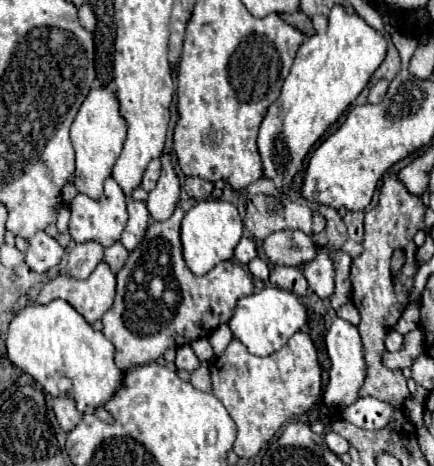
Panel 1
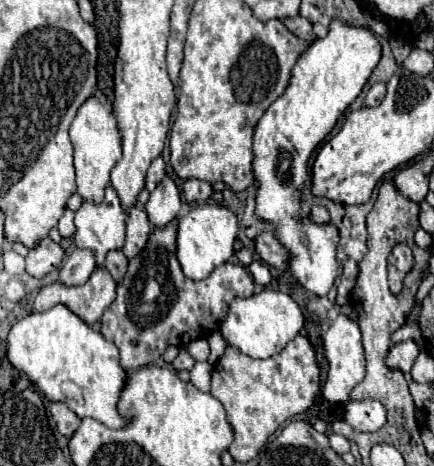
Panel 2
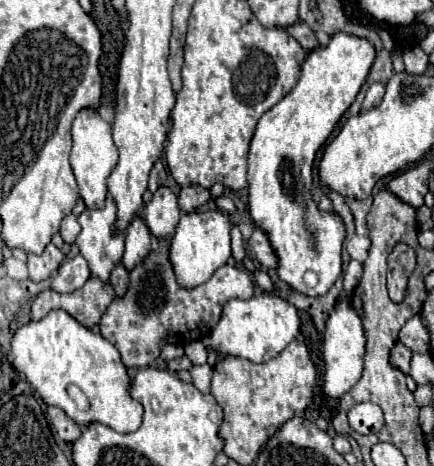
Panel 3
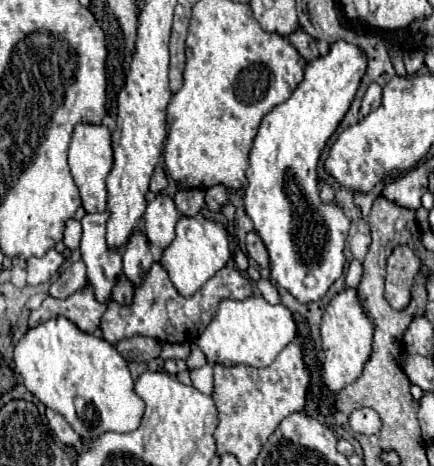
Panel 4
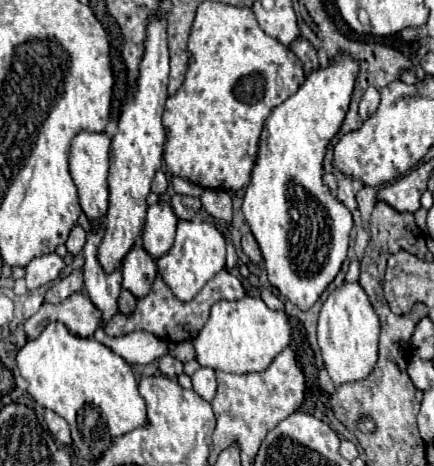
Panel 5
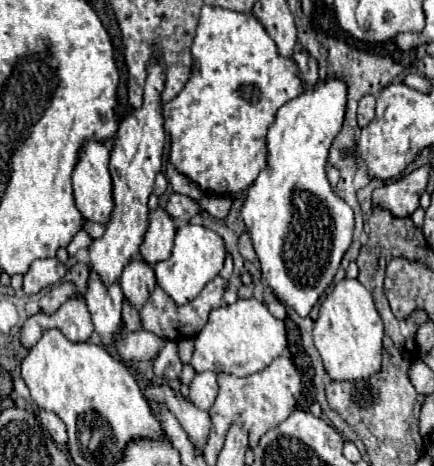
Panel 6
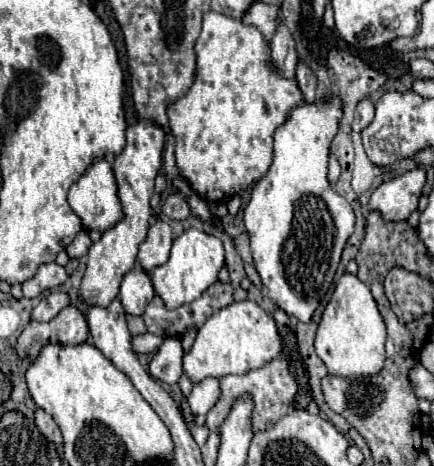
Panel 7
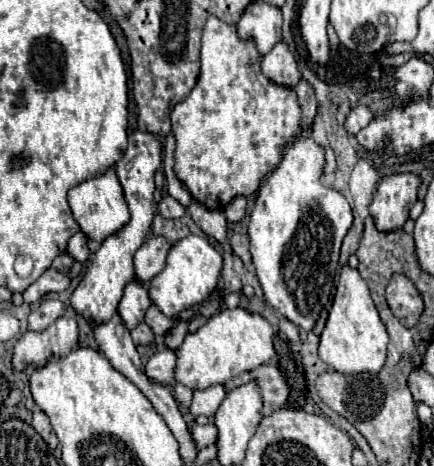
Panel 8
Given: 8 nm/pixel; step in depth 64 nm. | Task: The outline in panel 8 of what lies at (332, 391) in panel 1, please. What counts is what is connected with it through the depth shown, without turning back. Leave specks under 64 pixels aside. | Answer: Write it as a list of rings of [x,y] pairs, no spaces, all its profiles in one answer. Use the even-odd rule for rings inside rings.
[[[344,266],[340,282],[336,286],[334,304],[328,312],[326,328],[320,336],[320,358],[342,374],[360,374],[360,372],[376,374],[384,366],[386,346],[388,334],[370,298],[368,284],[362,280],[356,268]]]

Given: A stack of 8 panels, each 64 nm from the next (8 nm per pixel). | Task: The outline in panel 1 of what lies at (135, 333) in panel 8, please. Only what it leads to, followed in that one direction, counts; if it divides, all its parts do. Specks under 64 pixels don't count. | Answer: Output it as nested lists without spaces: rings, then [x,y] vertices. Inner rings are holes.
[[[116,242],[112,248],[108,248],[108,250],[104,252],[104,262],[110,266],[110,270],[112,270],[114,274],[124,266],[126,258],[128,258],[128,252],[126,252],[126,248],[122,246],[122,242]]]

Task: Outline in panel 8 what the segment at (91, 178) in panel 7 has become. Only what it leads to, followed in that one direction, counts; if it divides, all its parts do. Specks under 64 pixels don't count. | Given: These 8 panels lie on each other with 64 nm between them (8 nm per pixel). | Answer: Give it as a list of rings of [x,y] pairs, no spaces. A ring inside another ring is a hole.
[[[110,168],[106,174],[102,174],[98,178],[92,178],[92,180],[86,180],[86,182],[74,186],[68,192],[68,202],[70,202],[72,214],[74,214],[80,230],[86,234],[86,238],[96,240],[96,242],[104,242],[108,236],[122,230],[130,220],[128,204],[126,204],[126,198],[124,198],[124,192],[122,192],[122,186],[118,182],[114,168]]]

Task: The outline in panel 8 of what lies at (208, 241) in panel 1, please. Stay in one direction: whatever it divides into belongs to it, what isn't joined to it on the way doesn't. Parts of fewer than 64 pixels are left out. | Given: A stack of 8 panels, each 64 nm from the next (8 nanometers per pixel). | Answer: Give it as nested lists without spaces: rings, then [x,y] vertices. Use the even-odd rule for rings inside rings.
[[[186,236],[180,242],[174,244],[174,248],[168,252],[168,260],[166,260],[166,268],[150,282],[148,286],[148,296],[152,300],[152,304],[168,318],[172,320],[180,320],[180,312],[200,304],[206,296],[210,296],[210,292],[216,288],[218,278],[220,278],[220,270],[222,270],[222,254],[218,252],[216,246],[212,246],[206,238],[200,236]]]

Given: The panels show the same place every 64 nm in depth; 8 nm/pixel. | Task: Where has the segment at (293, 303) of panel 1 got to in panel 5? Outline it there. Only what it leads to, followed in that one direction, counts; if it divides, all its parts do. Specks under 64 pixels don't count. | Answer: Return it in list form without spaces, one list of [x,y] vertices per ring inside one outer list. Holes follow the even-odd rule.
[[[244,296],[236,302],[214,304],[206,326],[194,340],[196,360],[200,366],[232,374],[262,372],[288,344],[290,324],[286,312],[274,312],[262,302],[262,298],[254,296]]]

